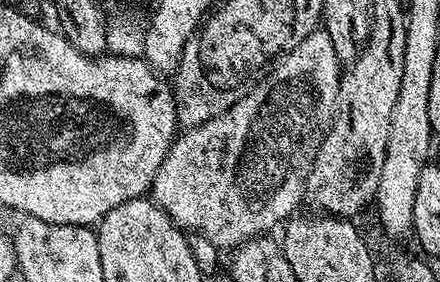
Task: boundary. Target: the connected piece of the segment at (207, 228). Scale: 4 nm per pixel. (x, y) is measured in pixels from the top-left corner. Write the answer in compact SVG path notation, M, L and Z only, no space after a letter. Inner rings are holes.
M315 30L310 33L304 41L299 42L298 46L294 46L292 50L281 55L279 62L280 65L276 69L273 67L257 83L256 87L251 88L241 100L236 102L234 106L230 106L222 115L216 116L210 122L198 125L197 128L181 131L176 139L173 140L166 158L162 158L162 166L158 166L158 174L154 174L154 182L150 189L152 203L157 204L179 228L184 229L185 233L195 234L202 238L210 238L210 242L214 242L217 248L221 250L234 250L240 244L246 243L247 240L253 240L256 236L271 233L273 231L271 228L275 224L277 226L283 225L295 213L292 211L299 206L300 199L302 201L305 199L308 176L312 173L312 163L316 161L320 151L320 144L324 140L324 135L328 133L328 129L331 128L334 115L338 110L342 62L334 50L334 42L328 32Z

